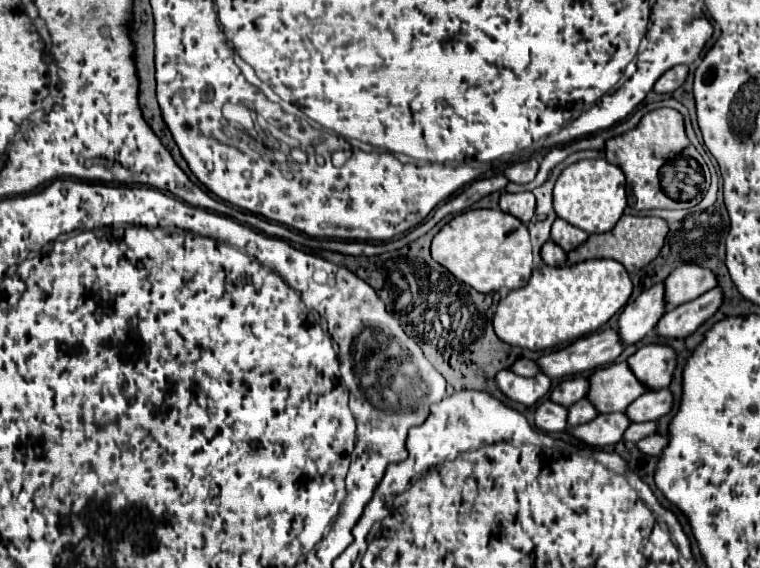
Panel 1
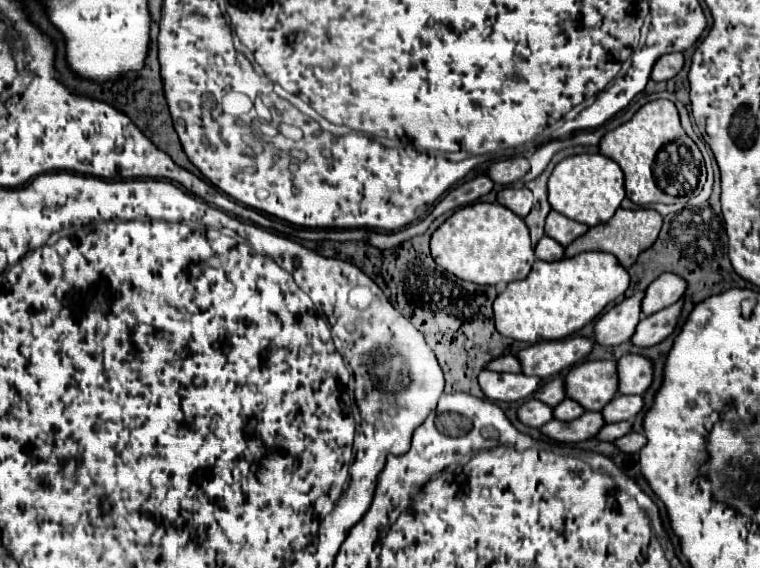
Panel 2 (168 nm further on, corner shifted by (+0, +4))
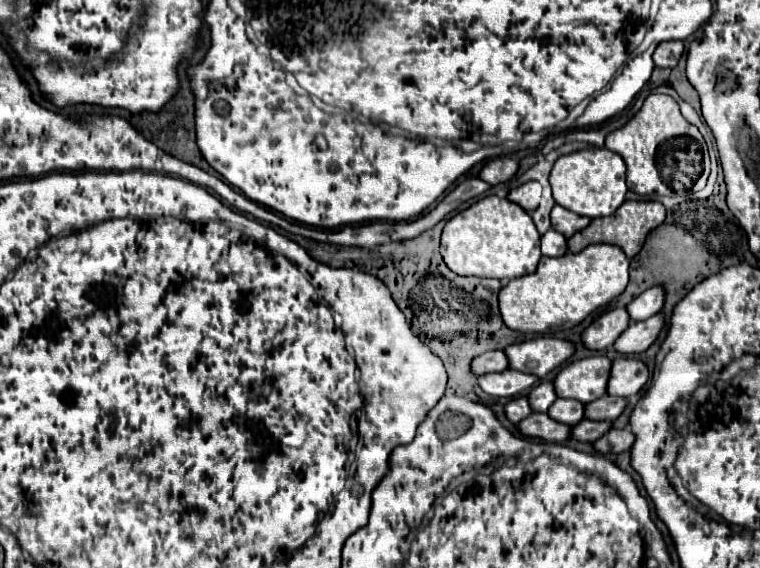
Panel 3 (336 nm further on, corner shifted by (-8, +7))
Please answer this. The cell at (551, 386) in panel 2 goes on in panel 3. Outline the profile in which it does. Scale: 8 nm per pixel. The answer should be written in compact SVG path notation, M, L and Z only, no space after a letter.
M539 382L537 386L531 388L531 392L527 394L529 406L533 408L533 412L547 412L547 408L557 400L553 384L551 382Z

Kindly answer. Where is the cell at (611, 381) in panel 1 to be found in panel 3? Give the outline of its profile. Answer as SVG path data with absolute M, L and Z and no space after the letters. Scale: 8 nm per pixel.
M605 356L575 360L557 372L553 386L559 398L573 398L587 404L607 394L609 372L611 360Z

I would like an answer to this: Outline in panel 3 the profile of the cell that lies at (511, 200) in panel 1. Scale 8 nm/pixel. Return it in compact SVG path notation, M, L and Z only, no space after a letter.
M533 180L533 182L525 182L525 184L521 184L521 186L513 188L513 190L509 190L507 198L509 198L511 202L519 204L523 210L531 212L531 210L535 210L537 204L539 204L539 198L541 198L541 184L535 182L535 180Z

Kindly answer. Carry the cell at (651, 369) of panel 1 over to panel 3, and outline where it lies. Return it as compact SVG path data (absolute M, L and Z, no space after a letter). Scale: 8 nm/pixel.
M617 358L611 368L609 396L629 398L637 394L649 380L649 370L635 358Z

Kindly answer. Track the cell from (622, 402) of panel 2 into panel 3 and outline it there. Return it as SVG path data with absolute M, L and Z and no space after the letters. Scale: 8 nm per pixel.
M601 396L601 400L593 400L585 404L585 418L589 420L615 420L627 404L627 398L617 396Z

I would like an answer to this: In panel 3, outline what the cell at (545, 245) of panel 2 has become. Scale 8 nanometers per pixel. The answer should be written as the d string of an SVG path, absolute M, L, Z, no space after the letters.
M549 230L541 236L541 252L545 256L563 256L567 252L567 240L555 230Z

